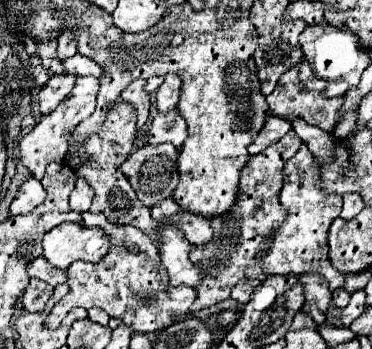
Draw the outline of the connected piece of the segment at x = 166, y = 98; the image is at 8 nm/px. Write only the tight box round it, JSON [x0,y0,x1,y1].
[157,74,181,112]

